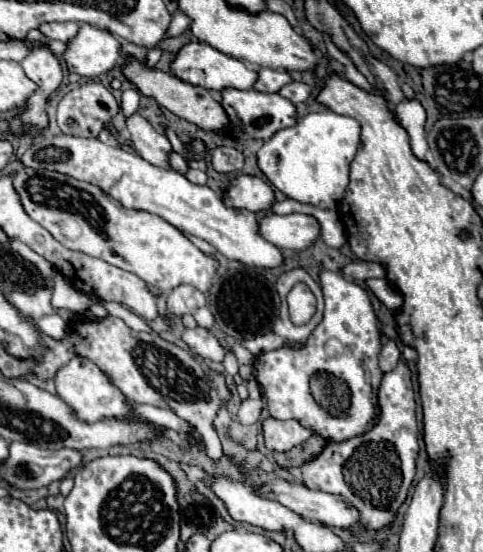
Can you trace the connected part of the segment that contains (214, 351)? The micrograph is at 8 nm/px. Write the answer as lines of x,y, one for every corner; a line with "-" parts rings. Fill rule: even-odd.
195,327
195,329
185,329
181,339
187,343
187,347
203,357
203,359
211,359
211,361
223,361
225,357
225,349
219,345
219,341
207,333
207,329
203,327

